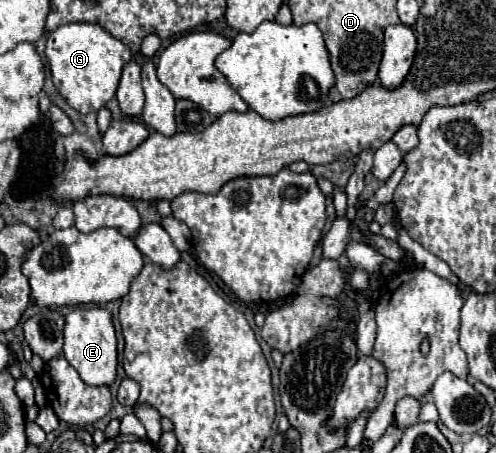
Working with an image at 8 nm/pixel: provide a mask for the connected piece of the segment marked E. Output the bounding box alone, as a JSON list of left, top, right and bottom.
[64,307,116,385]

